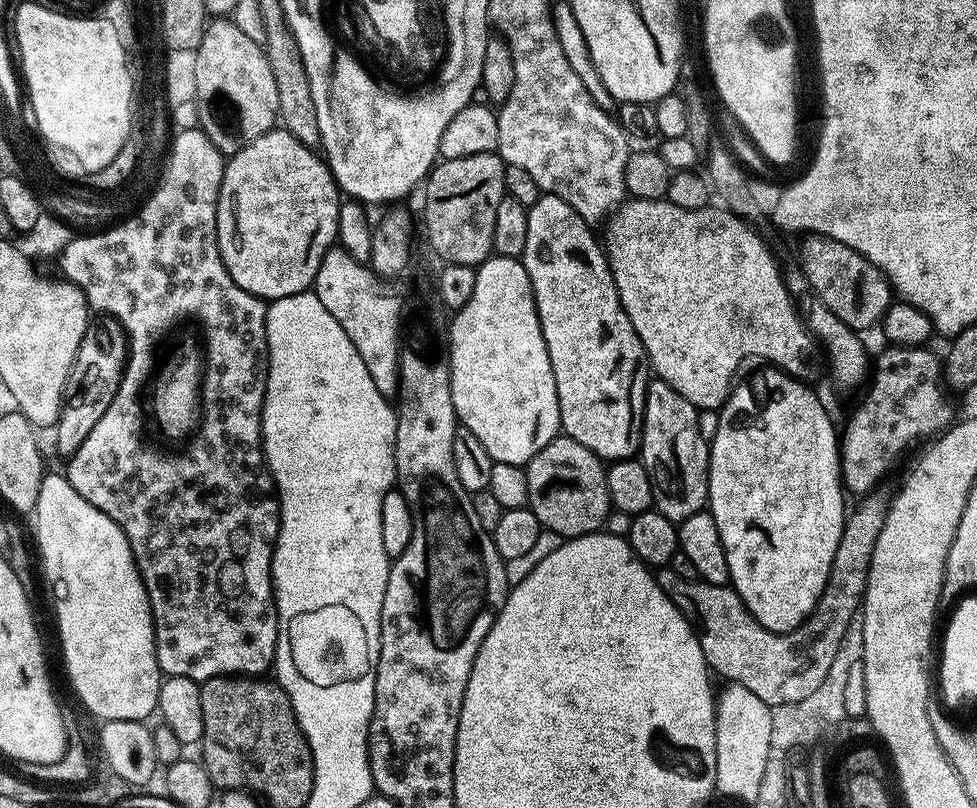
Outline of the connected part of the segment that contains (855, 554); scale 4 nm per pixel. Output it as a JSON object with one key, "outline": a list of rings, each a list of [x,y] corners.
{"outline":[[[873,490],[857,499],[856,509],[849,511],[844,518],[844,529],[842,530],[842,538],[838,538],[838,550],[834,550],[834,562],[830,566],[830,574],[826,578],[826,586],[822,590],[822,594],[818,598],[818,602],[814,606],[814,610],[797,626],[793,632],[771,632],[766,630],[757,622],[756,619],[750,614],[750,610],[742,602],[742,598],[736,592],[735,588],[731,586],[725,586],[722,584],[708,584],[705,580],[699,578],[695,580],[687,580],[682,578],[678,574],[674,574],[674,570],[670,566],[664,566],[655,573],[658,586],[663,592],[670,598],[670,602],[674,602],[674,606],[678,606],[678,610],[685,616],[688,623],[692,625],[692,629],[696,631],[696,637],[698,642],[702,646],[702,654],[704,655],[704,661],[708,664],[709,669],[713,673],[716,672],[721,676],[721,681],[729,684],[741,684],[746,686],[746,690],[750,690],[757,696],[762,698],[762,702],[766,702],[770,706],[777,704],[798,704],[801,700],[810,698],[814,692],[822,684],[826,678],[826,674],[830,672],[830,662],[834,662],[834,654],[838,652],[838,642],[842,640],[842,634],[846,634],[846,626],[850,626],[852,620],[857,619],[858,613],[862,608],[862,601],[864,599],[864,591],[868,585],[868,571],[870,570],[870,562],[872,561],[872,555],[874,554],[874,546],[878,542],[878,534],[882,534],[882,526],[886,526],[886,518],[888,517],[888,510],[890,507],[889,493],[880,492],[881,490]]]}

